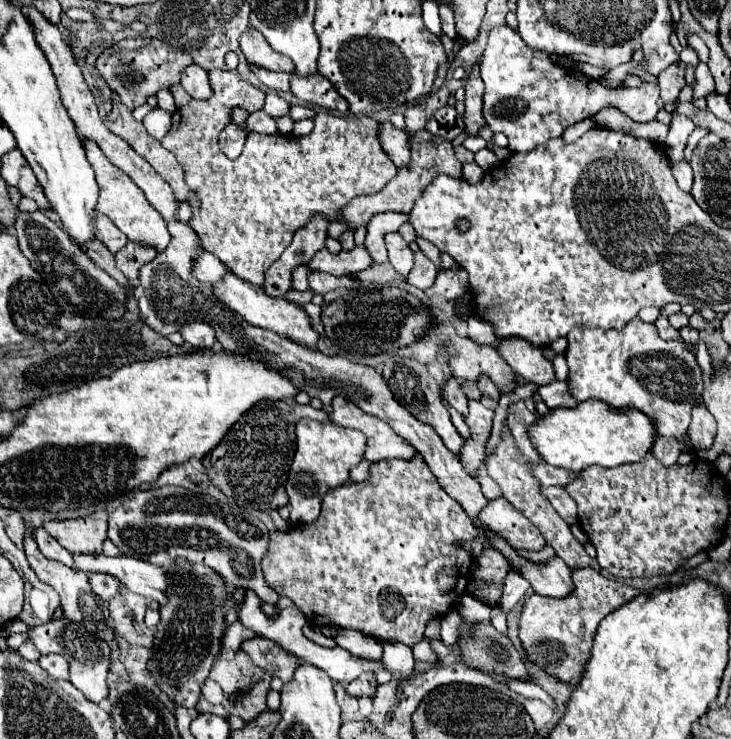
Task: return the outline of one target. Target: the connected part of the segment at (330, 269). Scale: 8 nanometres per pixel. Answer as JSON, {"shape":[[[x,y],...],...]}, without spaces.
{"shape":[[[353,247],[351,251],[341,251],[337,255],[329,253],[329,249],[321,249],[307,263],[307,267],[311,271],[323,271],[323,273],[331,273],[331,275],[355,273],[355,271],[367,269],[371,265],[373,265],[373,259],[365,247]]]}

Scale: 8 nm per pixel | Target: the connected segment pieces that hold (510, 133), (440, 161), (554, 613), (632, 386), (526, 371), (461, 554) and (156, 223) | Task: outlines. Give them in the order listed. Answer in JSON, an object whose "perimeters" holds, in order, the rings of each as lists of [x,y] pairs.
{"perimeters":[[[[501,25],[489,33],[489,43],[481,57],[481,79],[485,83],[483,115],[491,131],[501,131],[509,139],[513,153],[531,151],[533,147],[561,137],[561,133],[597,113],[605,105],[615,105],[625,111],[633,121],[647,123],[659,113],[659,87],[645,83],[637,89],[605,89],[599,81],[585,75],[571,75],[565,67],[553,65],[549,55],[525,47],[515,29]]],[[[425,131],[425,135],[417,135],[417,139],[411,139],[409,145],[411,145],[411,163],[409,163],[409,167],[407,169],[399,169],[397,177],[391,179],[379,193],[355,197],[349,205],[345,205],[345,209],[341,209],[341,215],[337,215],[335,221],[347,223],[347,227],[351,231],[355,231],[357,227],[365,227],[369,223],[369,219],[373,215],[377,215],[377,213],[385,213],[385,211],[409,213],[413,209],[413,203],[423,195],[423,189],[427,185],[431,185],[435,177],[439,177],[439,175],[461,177],[461,173],[459,173],[459,159],[455,157],[453,145],[447,139],[435,137],[435,135]]],[[[573,569],[573,591],[567,597],[543,597],[533,593],[523,607],[519,619],[519,641],[523,645],[527,661],[535,663],[545,673],[557,677],[561,683],[575,685],[581,677],[581,667],[589,657],[595,627],[603,617],[621,605],[629,603],[647,591],[625,585],[623,581],[601,575],[595,569]]],[[[633,319],[633,323],[629,323],[629,327],[621,329],[621,331],[613,331],[613,329],[601,329],[601,327],[575,327],[569,331],[567,335],[567,351],[565,351],[565,359],[567,359],[567,365],[569,365],[569,389],[571,389],[571,395],[577,399],[577,401],[585,401],[587,397],[593,397],[593,399],[599,399],[611,407],[617,407],[617,409],[637,409],[641,411],[643,415],[647,415],[651,421],[653,421],[653,429],[655,429],[655,437],[681,437],[689,423],[691,423],[691,409],[701,401],[701,395],[703,395],[703,373],[701,373],[701,367],[697,363],[697,357],[695,353],[683,343],[683,341],[665,341],[659,337],[655,325],[651,323],[645,323],[641,319]]],[[[503,339],[497,345],[497,351],[509,363],[509,367],[529,383],[543,387],[555,381],[551,361],[541,353],[539,347],[525,343],[525,339]]],[[[415,453],[411,459],[389,459],[389,461],[371,463],[367,481],[363,481],[363,483],[347,481],[341,487],[337,487],[337,491],[329,491],[329,495],[325,495],[321,515],[319,515],[317,521],[291,527],[289,531],[271,533],[269,549],[267,549],[265,557],[261,559],[261,567],[263,567],[263,573],[265,573],[265,581],[281,597],[289,597],[303,611],[303,615],[307,617],[307,623],[311,623],[315,627],[337,625],[337,627],[343,627],[343,629],[357,629],[357,631],[375,635],[381,641],[399,641],[399,643],[405,643],[405,645],[415,645],[417,641],[423,639],[423,631],[425,631],[427,623],[431,619],[441,619],[443,615],[453,611],[459,603],[459,597],[467,593],[467,585],[471,581],[469,577],[471,577],[473,557],[459,543],[473,541],[475,537],[479,537],[479,533],[473,527],[473,523],[469,523],[469,517],[465,515],[463,507],[455,499],[445,495],[445,489],[437,483],[437,479],[433,479],[433,475],[431,475],[425,459],[421,457],[421,453]]],[[[83,139],[83,147],[85,147],[85,153],[87,153],[91,167],[95,169],[95,179],[97,179],[97,185],[101,189],[97,211],[105,213],[127,235],[129,241],[139,243],[143,247],[151,247],[157,253],[161,249],[165,249],[171,239],[170,233],[165,227],[165,221],[149,205],[145,195],[141,195],[141,189],[133,183],[133,179],[129,179],[129,175],[125,175],[125,171],[113,167],[113,163],[109,163],[109,159],[105,159],[105,155],[101,155],[101,149],[95,143],[87,143],[87,139]]]]}

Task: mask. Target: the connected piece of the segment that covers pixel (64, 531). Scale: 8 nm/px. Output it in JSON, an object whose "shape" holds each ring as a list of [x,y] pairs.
{"shape":[[[95,511],[95,515],[85,519],[71,519],[71,521],[47,521],[43,529],[59,541],[61,547],[71,551],[73,555],[101,555],[103,541],[107,539],[107,511]]]}

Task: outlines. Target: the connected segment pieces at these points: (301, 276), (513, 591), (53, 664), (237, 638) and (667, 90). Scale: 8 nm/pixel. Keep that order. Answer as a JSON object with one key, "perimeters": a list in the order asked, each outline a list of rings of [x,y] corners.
{"perimeters":[[[[305,265],[297,267],[297,269],[293,271],[291,289],[295,289],[295,291],[307,291],[307,289],[309,289],[309,285],[307,285],[307,275],[309,275],[309,269],[307,269]]],[[[509,571],[507,577],[505,577],[505,583],[503,583],[503,595],[499,599],[499,603],[495,605],[499,611],[503,613],[509,613],[515,603],[529,591],[529,583],[525,579],[521,579],[517,575],[517,571]]],[[[41,655],[39,665],[53,679],[69,679],[69,661],[63,655]]],[[[235,623],[235,625],[231,625],[231,627],[227,629],[227,633],[223,635],[223,639],[221,639],[221,647],[223,647],[223,649],[237,651],[237,649],[241,647],[241,643],[243,643],[245,639],[251,639],[251,637],[255,637],[255,633],[251,633],[247,627]]],[[[677,61],[669,69],[665,69],[661,75],[657,75],[657,83],[661,87],[661,97],[664,103],[676,99],[679,91],[685,87],[685,63]]]]}

